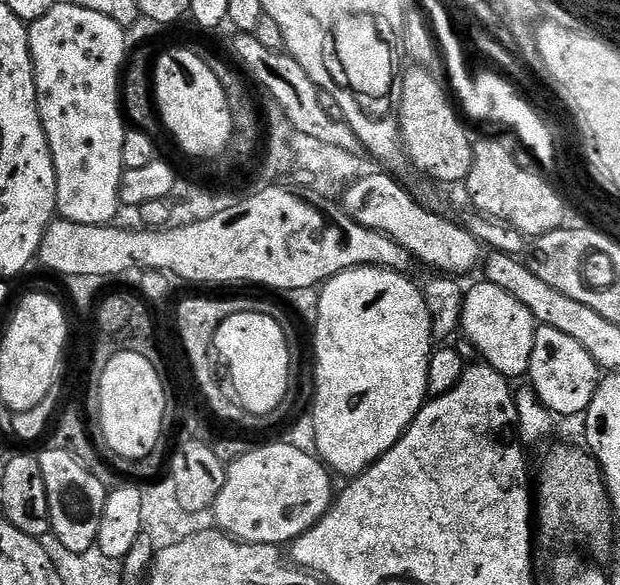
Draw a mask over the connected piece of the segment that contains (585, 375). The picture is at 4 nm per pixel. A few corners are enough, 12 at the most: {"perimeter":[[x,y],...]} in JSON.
{"perimeter":[[539,326],[526,379],[556,417],[586,413],[601,370]]}

